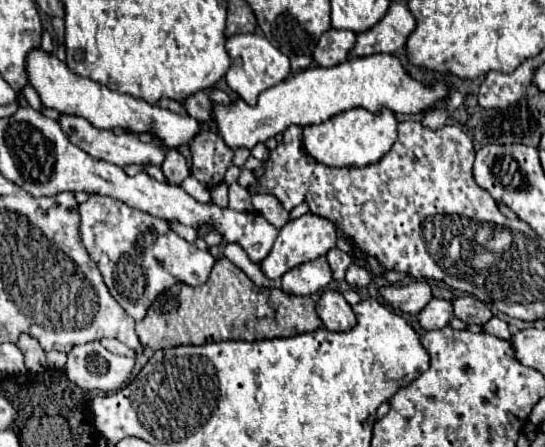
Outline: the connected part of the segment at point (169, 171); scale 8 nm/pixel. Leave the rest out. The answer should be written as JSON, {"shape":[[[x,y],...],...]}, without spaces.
{"shape":[[[177,150],[167,152],[167,158],[165,158],[161,170],[163,170],[165,178],[167,178],[167,184],[171,184],[171,186],[179,186],[189,176],[187,160]]]}

